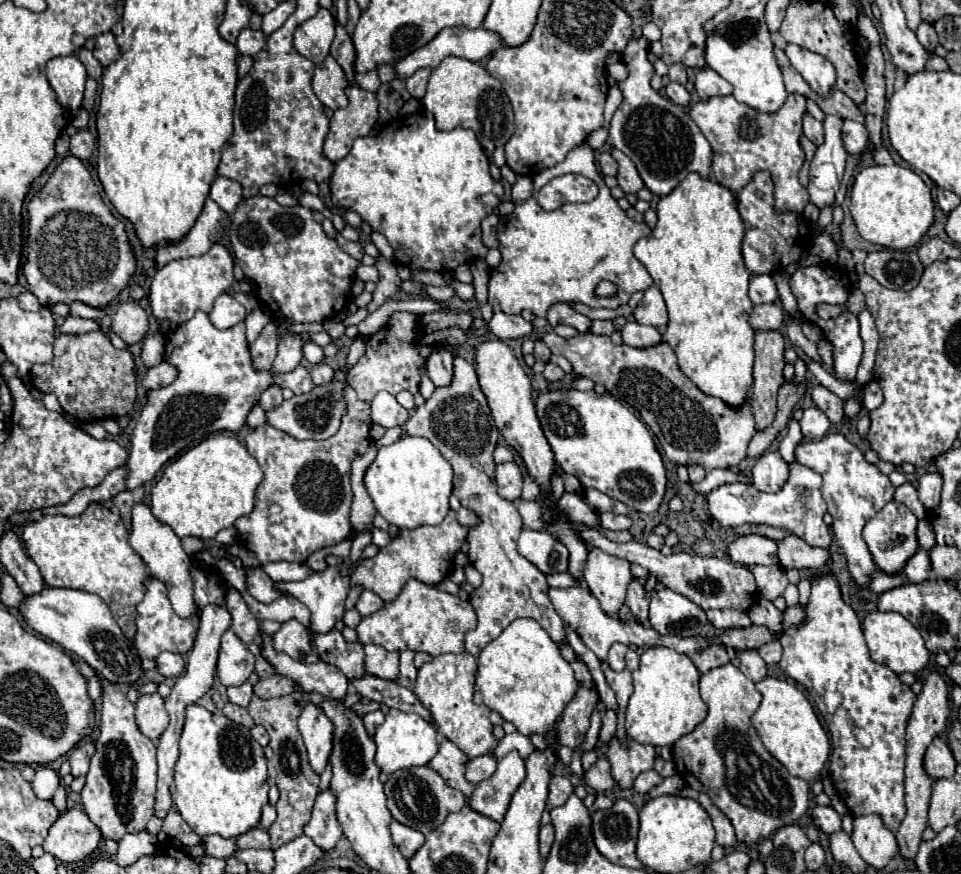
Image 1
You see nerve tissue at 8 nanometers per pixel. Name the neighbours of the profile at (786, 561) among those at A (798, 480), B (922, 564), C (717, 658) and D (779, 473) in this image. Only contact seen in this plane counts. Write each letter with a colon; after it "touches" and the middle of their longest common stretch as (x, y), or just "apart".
A: touches (810, 544)
B: apart
C: apart
D: apart

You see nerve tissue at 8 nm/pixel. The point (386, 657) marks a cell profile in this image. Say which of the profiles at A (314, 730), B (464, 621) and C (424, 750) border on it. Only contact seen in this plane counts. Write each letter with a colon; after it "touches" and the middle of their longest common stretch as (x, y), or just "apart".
A: apart
B: touches (382, 646)
C: apart

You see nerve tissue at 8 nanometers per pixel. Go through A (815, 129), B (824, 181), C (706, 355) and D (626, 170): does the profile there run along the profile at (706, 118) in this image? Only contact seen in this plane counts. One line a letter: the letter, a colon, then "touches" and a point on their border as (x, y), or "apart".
A: touches (802, 123)
B: touches (807, 193)
C: touches (722, 185)
D: apart

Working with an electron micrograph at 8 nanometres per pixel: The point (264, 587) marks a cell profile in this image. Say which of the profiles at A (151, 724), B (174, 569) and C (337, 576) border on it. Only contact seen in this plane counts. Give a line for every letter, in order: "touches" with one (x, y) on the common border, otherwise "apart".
A: apart
B: apart
C: touches (276, 589)

